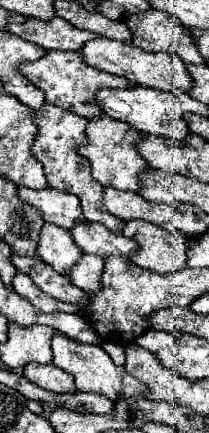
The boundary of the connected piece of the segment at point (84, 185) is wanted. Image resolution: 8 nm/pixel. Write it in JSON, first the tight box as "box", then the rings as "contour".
{"box":[30,103,122,233],"contour":[[[44,103],[42,109],[34,109],[32,111],[32,119],[36,123],[36,139],[30,147],[32,155],[42,163],[44,167],[44,173],[46,173],[46,179],[48,179],[48,185],[54,187],[54,189],[60,189],[60,191],[66,191],[66,193],[74,193],[80,203],[82,203],[82,213],[88,221],[96,221],[96,223],[102,223],[104,227],[108,227],[110,231],[114,233],[122,233],[122,223],[118,217],[110,215],[104,207],[104,197],[102,197],[102,191],[104,187],[100,187],[94,177],[90,175],[90,161],[80,157],[76,153],[76,149],[84,143],[84,129],[86,129],[86,119],[72,113],[72,111],[66,111],[66,109],[60,109],[60,107],[54,107],[50,103]]]}

